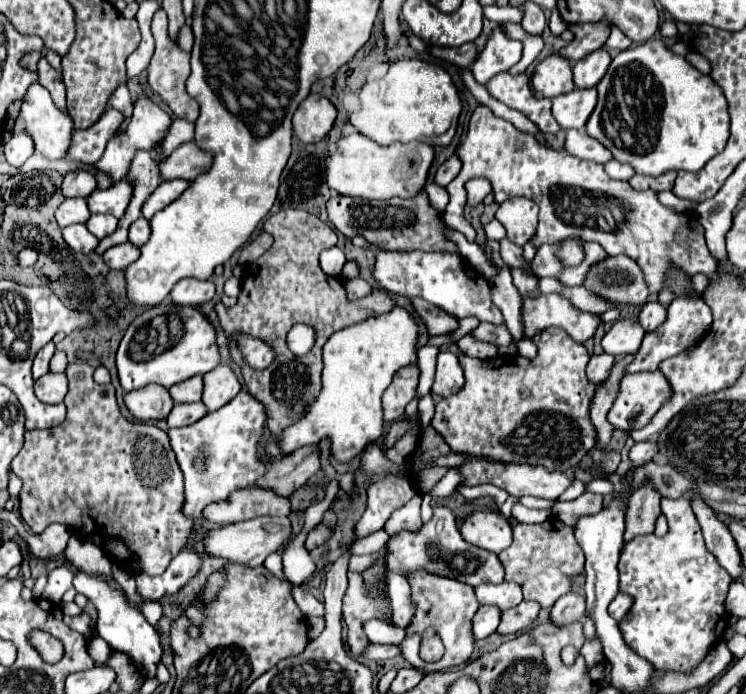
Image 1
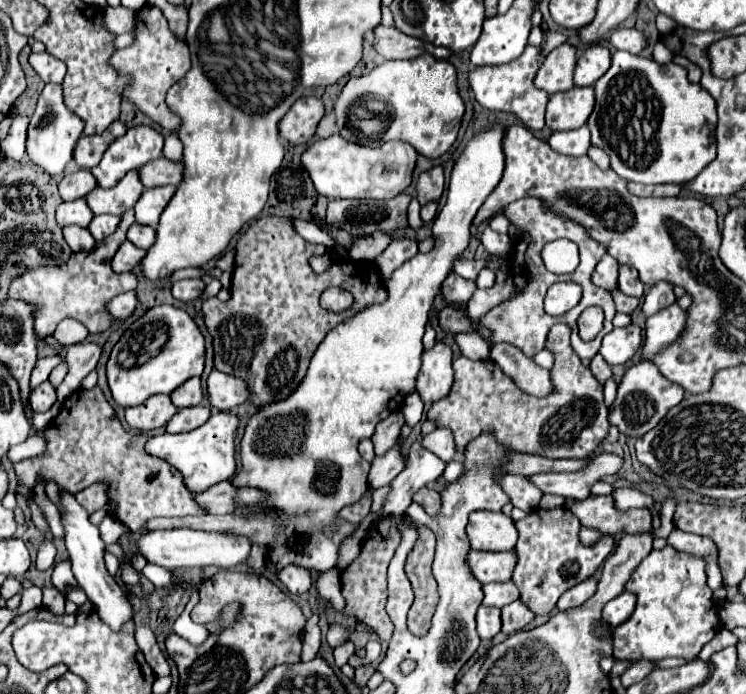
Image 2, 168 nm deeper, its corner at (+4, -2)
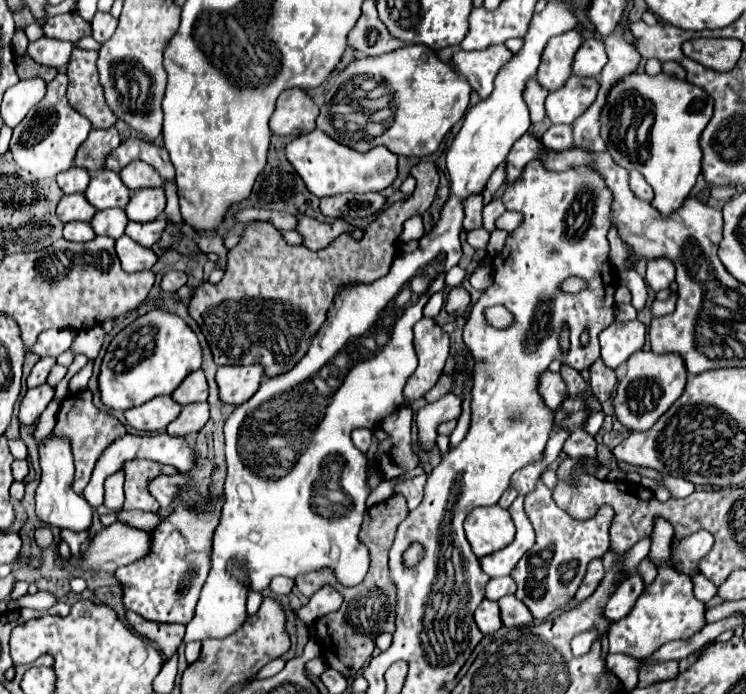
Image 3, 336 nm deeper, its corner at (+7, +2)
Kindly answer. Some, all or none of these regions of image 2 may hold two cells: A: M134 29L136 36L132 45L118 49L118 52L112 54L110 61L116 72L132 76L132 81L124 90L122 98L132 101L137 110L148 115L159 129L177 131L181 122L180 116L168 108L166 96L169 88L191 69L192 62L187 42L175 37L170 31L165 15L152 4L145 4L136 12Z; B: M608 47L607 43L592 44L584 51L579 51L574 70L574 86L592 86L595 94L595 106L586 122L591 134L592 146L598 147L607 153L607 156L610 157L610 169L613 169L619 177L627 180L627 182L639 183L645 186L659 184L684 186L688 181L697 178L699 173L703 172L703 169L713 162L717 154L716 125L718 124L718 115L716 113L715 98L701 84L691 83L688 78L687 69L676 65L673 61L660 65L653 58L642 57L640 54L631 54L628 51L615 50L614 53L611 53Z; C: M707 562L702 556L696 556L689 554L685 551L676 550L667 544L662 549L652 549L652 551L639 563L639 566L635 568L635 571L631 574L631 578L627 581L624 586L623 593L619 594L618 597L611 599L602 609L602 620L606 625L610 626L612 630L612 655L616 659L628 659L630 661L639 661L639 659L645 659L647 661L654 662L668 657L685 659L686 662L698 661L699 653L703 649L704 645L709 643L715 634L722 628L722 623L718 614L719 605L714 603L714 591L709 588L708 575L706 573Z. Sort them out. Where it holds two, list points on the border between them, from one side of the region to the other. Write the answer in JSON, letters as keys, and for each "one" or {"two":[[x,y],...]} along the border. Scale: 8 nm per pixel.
{"A":"one","B":{"two":[[612,53],[610,64],[606,71],[591,85]]},"C":{"two":[[624,590],[631,592],[636,597],[635,606],[623,622],[611,629]]}}

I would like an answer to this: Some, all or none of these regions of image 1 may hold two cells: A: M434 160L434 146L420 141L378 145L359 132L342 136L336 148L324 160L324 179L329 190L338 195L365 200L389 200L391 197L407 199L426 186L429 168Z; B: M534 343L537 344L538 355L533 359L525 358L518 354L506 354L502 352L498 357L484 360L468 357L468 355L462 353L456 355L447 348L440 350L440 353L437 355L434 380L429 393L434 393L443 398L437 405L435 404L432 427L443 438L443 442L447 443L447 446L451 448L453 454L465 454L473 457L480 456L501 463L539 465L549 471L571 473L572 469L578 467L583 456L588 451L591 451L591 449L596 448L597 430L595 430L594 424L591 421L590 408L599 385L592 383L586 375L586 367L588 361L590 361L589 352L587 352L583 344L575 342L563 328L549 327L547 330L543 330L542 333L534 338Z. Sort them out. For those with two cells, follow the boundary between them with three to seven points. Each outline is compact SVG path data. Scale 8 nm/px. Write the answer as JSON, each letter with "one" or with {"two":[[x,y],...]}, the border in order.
{"A":"one","B":{"two":[[458,355],[458,363],[463,373],[463,383],[453,394],[443,397]]}}

